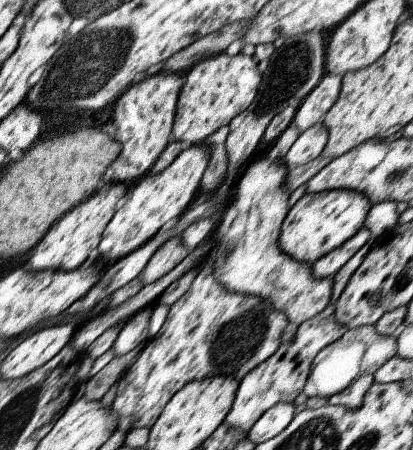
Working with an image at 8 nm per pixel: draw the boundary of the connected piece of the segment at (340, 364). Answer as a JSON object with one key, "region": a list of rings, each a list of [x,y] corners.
{"region":[[[374,325],[349,329],[341,338],[326,346],[312,362],[310,375],[303,389],[309,398],[331,398],[345,390],[356,378],[363,375],[374,375],[388,360],[397,356],[397,334],[384,336]]]}

